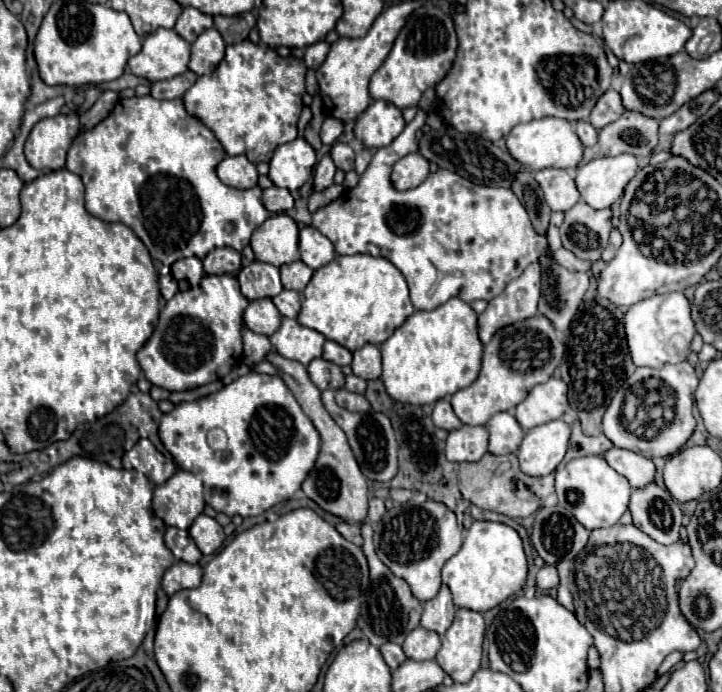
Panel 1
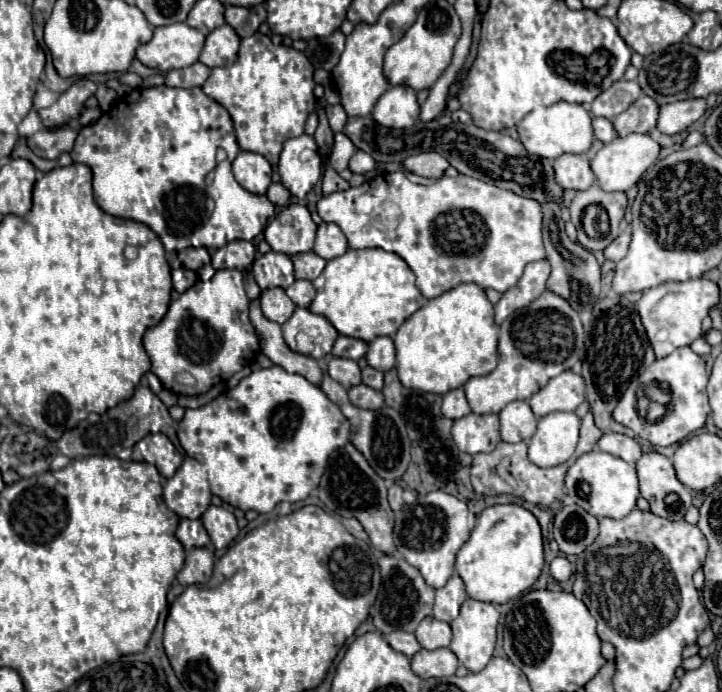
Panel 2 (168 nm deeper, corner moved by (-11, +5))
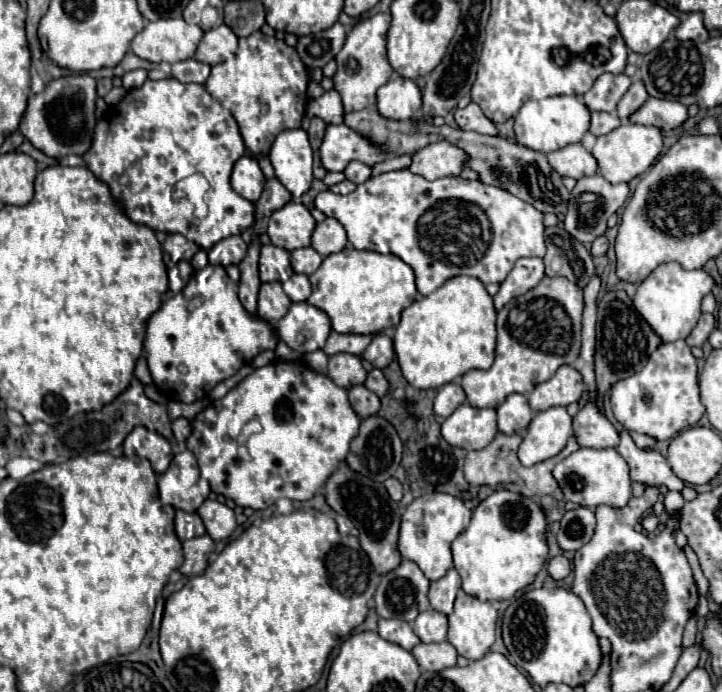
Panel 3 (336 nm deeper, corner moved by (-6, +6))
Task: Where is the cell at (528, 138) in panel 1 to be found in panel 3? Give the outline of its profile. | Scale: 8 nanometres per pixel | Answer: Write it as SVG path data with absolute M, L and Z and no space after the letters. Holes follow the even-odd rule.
M555 95L539 101L527 101L519 113L515 115L515 137L519 145L527 145L529 149L551 153L563 149L565 145L579 143L589 129L589 109L585 107L581 97L575 95Z

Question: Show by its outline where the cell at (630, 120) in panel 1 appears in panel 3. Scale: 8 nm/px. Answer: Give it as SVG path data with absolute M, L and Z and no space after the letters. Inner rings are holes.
M637 79L637 81L633 81L631 83L631 87L629 87L629 91L621 97L621 101L619 101L619 105L617 105L617 117L621 119L621 121L627 121L627 117L633 113L633 111L637 111L645 101L647 101L647 91L645 91L645 85L643 85L643 81L641 79Z

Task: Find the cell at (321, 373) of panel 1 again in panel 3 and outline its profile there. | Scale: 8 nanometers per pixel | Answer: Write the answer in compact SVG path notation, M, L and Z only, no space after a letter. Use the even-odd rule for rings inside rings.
M337 353L329 357L329 371L327 375L339 385L339 387L355 387L363 385L367 379L367 371L361 365L361 359L351 353Z

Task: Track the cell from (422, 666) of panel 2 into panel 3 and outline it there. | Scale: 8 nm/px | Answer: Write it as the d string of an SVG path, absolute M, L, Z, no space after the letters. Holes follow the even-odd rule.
M449 641L419 643L411 653L423 671L441 671L457 663L457 649Z

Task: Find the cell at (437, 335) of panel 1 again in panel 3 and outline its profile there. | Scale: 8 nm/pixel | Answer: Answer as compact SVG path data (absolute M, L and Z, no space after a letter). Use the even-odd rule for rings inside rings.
M467 275L447 279L437 291L415 301L401 315L401 323L397 325L393 337L393 347L403 377L417 389L435 389L463 377L471 369L489 369L495 359L495 315L493 297L479 279Z

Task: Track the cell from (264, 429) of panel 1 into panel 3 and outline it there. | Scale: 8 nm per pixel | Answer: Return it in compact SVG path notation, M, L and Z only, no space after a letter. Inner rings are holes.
M273 361L255 369L219 399L217 407L209 405L191 421L193 433L187 439L187 449L195 453L201 477L209 481L215 493L233 499L241 507L267 509L281 497L307 501L319 493L327 477L331 477L347 457L349 443L357 437L359 425L361 417L351 409L347 391L335 385L327 375L315 373L297 361Z

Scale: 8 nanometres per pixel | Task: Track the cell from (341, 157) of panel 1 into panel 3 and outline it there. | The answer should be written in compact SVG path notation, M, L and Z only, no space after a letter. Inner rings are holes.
M351 161L343 173L345 173L345 177L349 181L353 181L353 183L359 185L359 183L363 183L363 181L367 181L371 177L371 167L363 165L359 161Z

